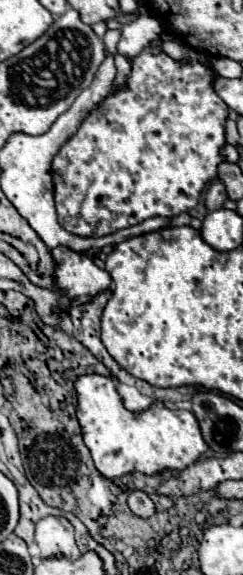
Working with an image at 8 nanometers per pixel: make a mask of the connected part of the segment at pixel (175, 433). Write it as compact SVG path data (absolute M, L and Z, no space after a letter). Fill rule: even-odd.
M100 374L80 376L74 386L78 392L76 414L82 426L84 444L92 452L94 466L106 478L120 478L128 472L156 474L164 468L184 470L208 450L198 420L190 410L170 410L152 404L148 410L134 414L124 408L118 396L118 380Z

